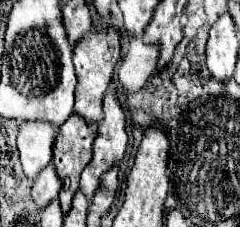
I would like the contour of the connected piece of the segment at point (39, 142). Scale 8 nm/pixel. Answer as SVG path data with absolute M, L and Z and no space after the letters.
M27 120L19 126L17 148L21 154L23 170L29 178L35 178L53 158L53 142L57 128L43 120Z

